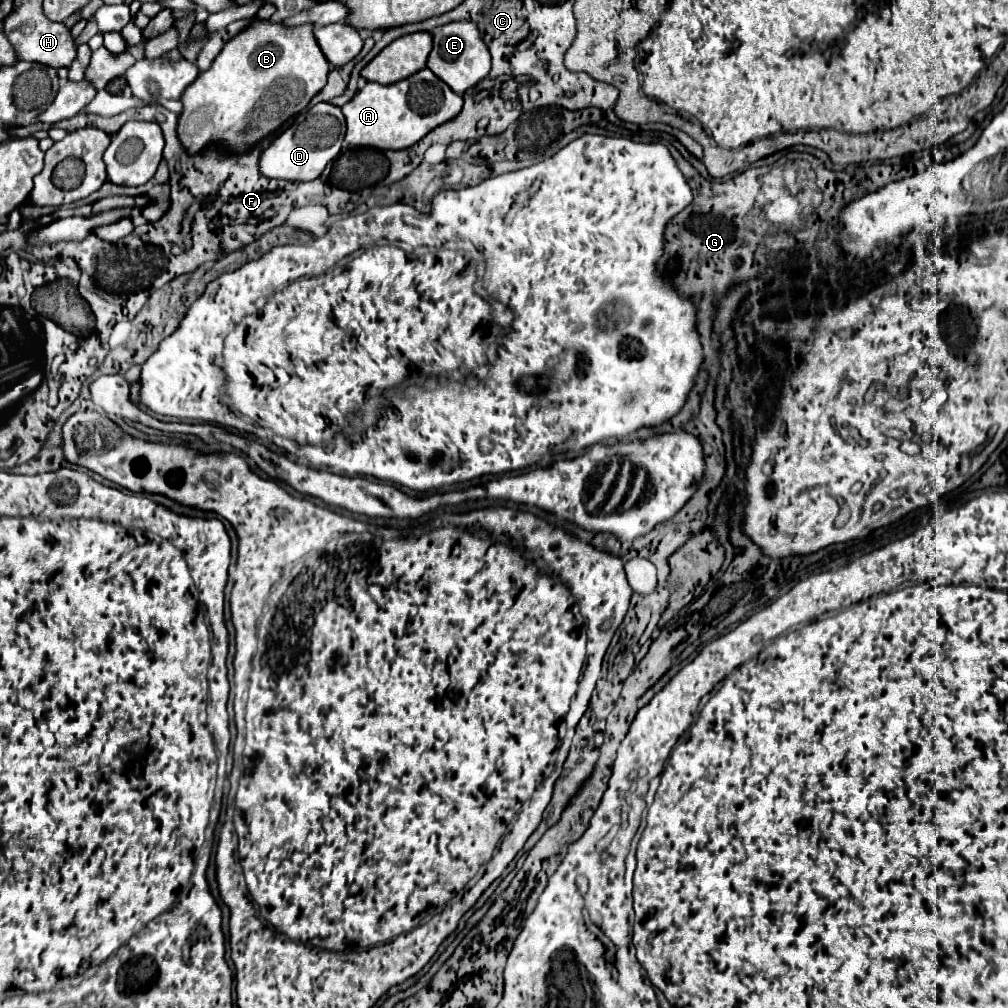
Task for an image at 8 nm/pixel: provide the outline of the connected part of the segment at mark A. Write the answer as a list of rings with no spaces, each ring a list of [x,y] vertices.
[[[428,68],[392,86],[368,82],[348,104],[342,106],[346,116],[346,142],[350,146],[372,146],[378,150],[404,150],[422,140],[436,126],[456,118],[462,110],[462,96],[452,92]]]

